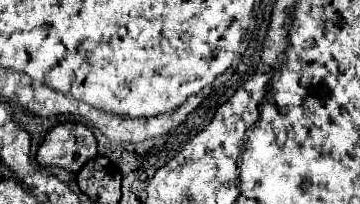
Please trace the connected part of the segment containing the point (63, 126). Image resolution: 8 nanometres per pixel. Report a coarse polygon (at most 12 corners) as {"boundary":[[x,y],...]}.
{"boundary":[[82,123],[52,127],[36,153],[40,165],[78,173],[96,139]]}

